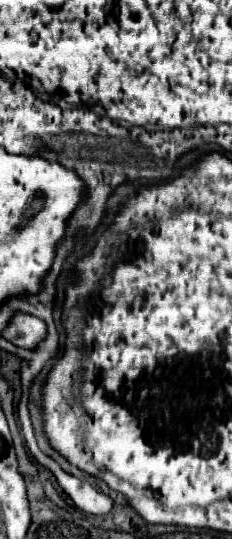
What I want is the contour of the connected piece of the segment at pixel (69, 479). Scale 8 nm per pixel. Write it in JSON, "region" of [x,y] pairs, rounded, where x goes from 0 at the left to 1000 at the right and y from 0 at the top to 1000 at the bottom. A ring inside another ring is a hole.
{"region":[[[241,857],[216,861],[216,872],[207,872],[241,894],[259,898],[267,913],[284,917],[284,924],[302,924],[302,931],[353,946],[362,954],[388,954],[388,957],[440,957],[440,954],[466,954],[483,946],[483,928],[457,924],[448,917],[431,917],[388,894],[353,898],[353,891],[284,879]]]}

